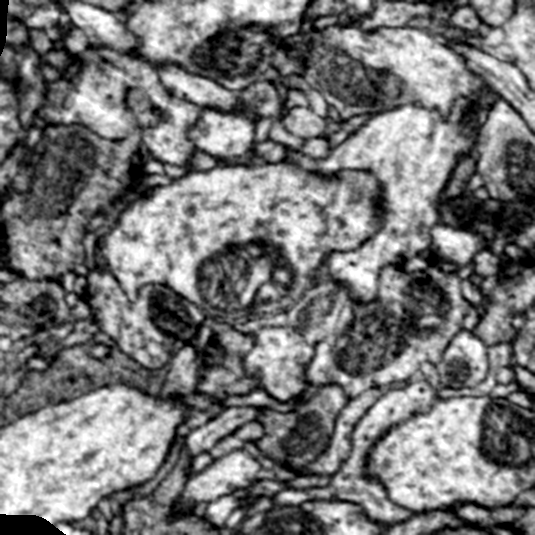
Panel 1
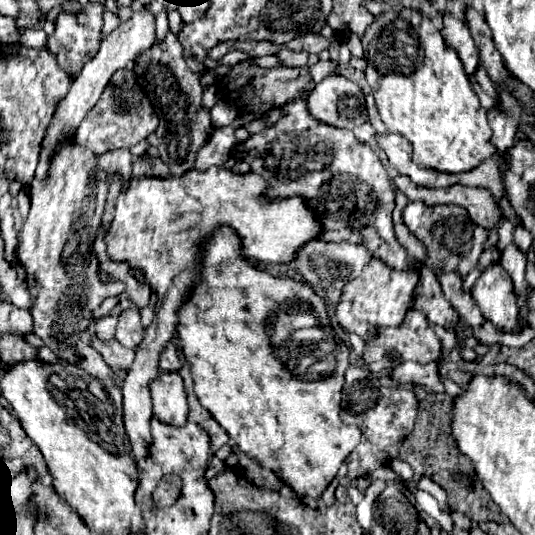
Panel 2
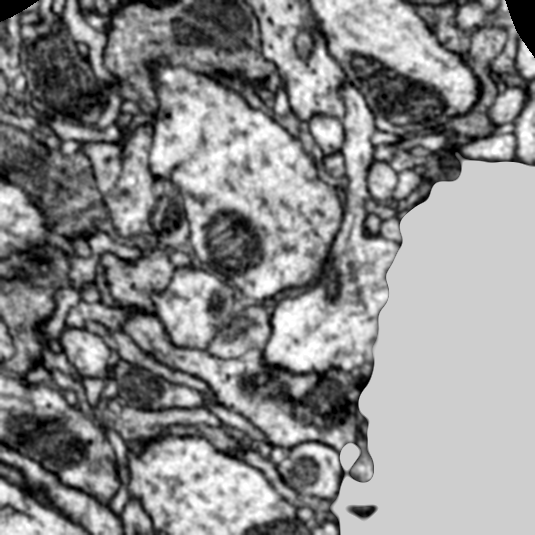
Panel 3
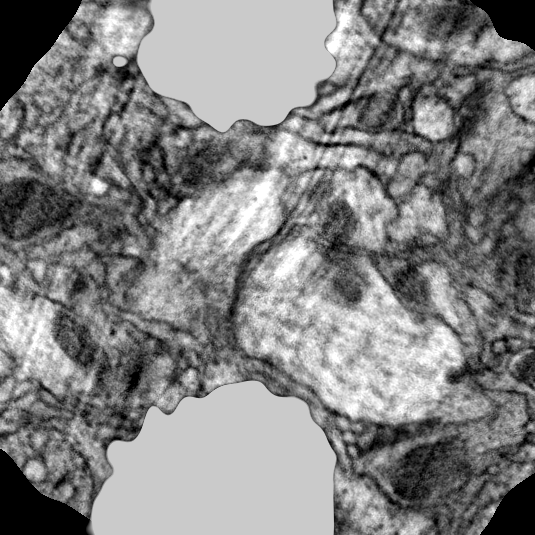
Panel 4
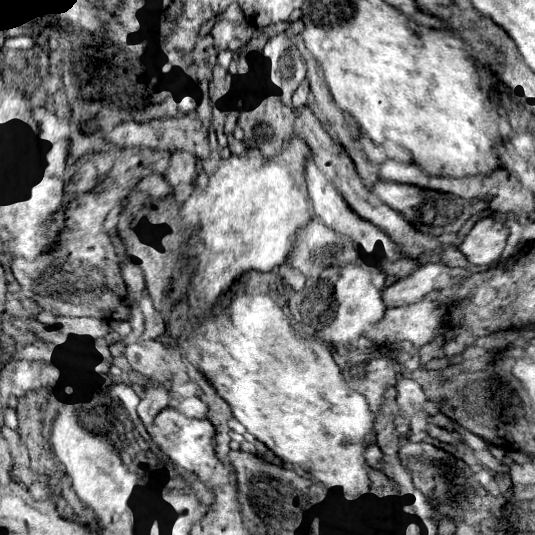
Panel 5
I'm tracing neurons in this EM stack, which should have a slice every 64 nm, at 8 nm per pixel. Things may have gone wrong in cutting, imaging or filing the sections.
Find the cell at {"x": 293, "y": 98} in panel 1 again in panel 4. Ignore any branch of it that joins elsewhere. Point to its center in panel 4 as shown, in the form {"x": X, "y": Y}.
{"x": 190, "y": 378}

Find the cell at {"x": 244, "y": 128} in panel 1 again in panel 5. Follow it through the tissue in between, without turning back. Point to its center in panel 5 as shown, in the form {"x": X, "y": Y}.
{"x": 195, "y": 408}

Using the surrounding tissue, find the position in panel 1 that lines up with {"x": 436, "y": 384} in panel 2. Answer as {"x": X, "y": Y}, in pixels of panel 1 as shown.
{"x": 166, "y": 394}

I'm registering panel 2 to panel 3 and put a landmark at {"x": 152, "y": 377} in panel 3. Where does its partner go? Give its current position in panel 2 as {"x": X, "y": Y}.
{"x": 440, "y": 245}

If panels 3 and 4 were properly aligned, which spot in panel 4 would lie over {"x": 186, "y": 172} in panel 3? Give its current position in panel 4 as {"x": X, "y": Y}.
{"x": 411, "y": 333}

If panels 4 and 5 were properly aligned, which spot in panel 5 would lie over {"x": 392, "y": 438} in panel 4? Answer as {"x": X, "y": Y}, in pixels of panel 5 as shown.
{"x": 271, "y": 459}

